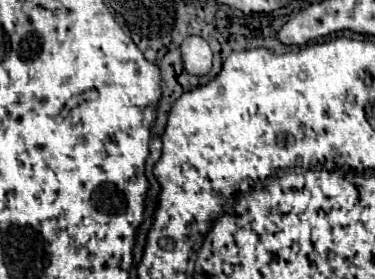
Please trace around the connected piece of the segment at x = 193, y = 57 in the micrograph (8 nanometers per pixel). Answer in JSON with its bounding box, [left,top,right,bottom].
[188,37,212,75]

